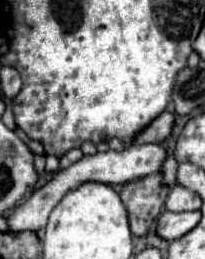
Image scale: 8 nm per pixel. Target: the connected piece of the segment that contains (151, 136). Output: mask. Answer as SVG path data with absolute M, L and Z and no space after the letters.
M164 111L158 119L154 119L138 137L134 143L142 145L142 143L162 143L170 137L172 133L172 127L174 127L174 115Z

